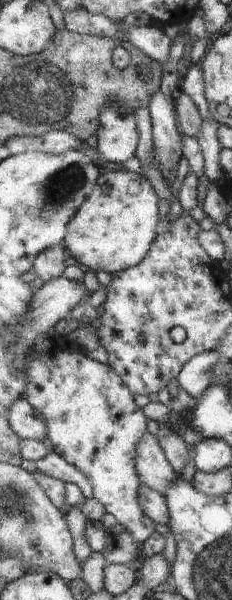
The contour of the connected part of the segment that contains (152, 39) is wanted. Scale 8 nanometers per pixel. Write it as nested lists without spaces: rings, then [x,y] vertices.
[[[121,22],[126,32],[127,43],[133,43],[145,54],[148,54],[155,62],[165,66],[171,56],[173,39],[169,38],[163,30],[149,25],[142,27],[129,26]]]

